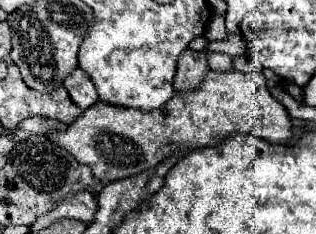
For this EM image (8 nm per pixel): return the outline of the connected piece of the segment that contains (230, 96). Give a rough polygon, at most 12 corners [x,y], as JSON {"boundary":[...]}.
{"boundary":[[208,70],[144,112],[98,102],[44,136],[98,180],[234,132],[292,136],[262,74]]}

